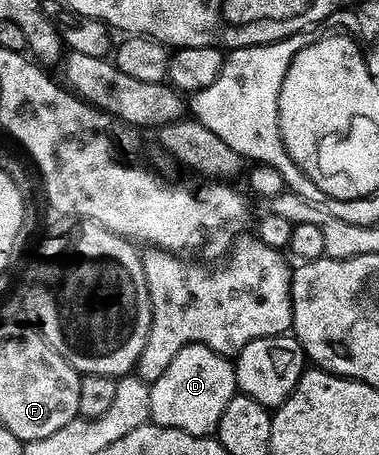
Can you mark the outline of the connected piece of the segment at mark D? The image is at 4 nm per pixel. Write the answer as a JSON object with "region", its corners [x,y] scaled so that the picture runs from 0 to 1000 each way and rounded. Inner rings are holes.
{"region":[[[515,752],[499,760],[483,760],[459,782],[459,791],[449,791],[449,809],[438,809],[438,818],[427,818],[427,826],[417,826],[417,835],[398,842],[391,859],[396,919],[414,936],[446,936],[493,954],[549,958],[567,947],[573,932],[580,930],[586,905],[596,905],[596,888],[607,888],[607,879],[625,862],[620,802],[594,780]]]}

